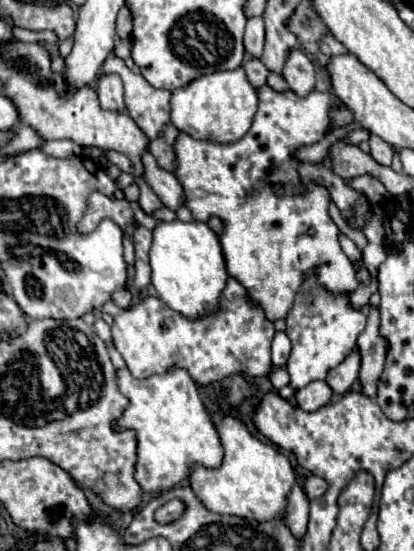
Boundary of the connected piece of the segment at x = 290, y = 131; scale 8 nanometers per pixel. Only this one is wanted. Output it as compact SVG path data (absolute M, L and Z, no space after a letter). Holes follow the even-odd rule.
M270 85L256 89L258 93L258 111L254 115L250 131L232 143L216 143L210 139L194 139L180 131L174 143L176 169L174 175L184 189L184 207L188 207L198 221L208 221L210 217L220 217L224 223L222 229L222 253L226 259L226 271L230 277L238 279L258 303L270 321L284 319L292 309L294 295L300 289L302 281L314 273L318 285L330 293L350 295L356 291L358 281L350 259L342 253L338 243L338 227L326 215L326 201L330 205L330 193L324 185L304 183L298 177L296 151L300 147L318 143L332 129L328 113L340 99L334 93L310 91L306 97L298 97L294 91L274 91ZM308 229L314 229L314 235L308 235Z

